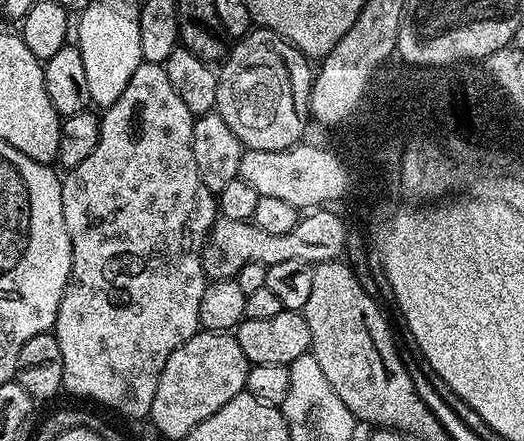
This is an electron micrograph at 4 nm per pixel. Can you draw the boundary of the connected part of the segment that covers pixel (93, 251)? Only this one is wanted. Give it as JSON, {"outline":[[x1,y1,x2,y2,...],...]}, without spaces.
{"outline":[[159,63,139,64,126,89,120,93,119,99,104,108,100,116,101,128,99,141,79,165,68,168,61,180,63,193,63,221,67,221,67,237,71,237,71,273,69,284,65,286,63,297,59,301,59,313,55,324,55,334,59,341,59,349,63,353,62,388,73,395,82,395,85,399,94,399,129,419,145,419,151,409,151,401,155,401,155,389,159,385,159,377,163,373,163,365,167,365,167,357,179,349,186,341,196,335,199,321,199,301,203,301,203,289,206,285,205,270,201,264,201,247,209,236,214,221,218,219,217,200,214,192,203,185,199,177,199,169,195,165,195,153,191,153,191,133,193,132,194,115,187,105,175,93,171,81,167,77,164,66]]}

